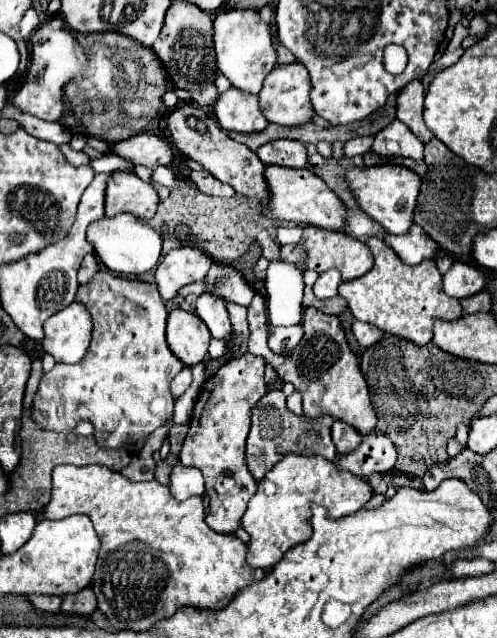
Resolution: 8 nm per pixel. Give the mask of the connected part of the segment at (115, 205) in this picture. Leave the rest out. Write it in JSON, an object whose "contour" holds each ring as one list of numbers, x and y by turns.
{"contour":[[115,171,107,183,105,215,117,217,119,213,131,213,141,221,153,219,157,211,159,195,151,183,139,179,133,171]]}

